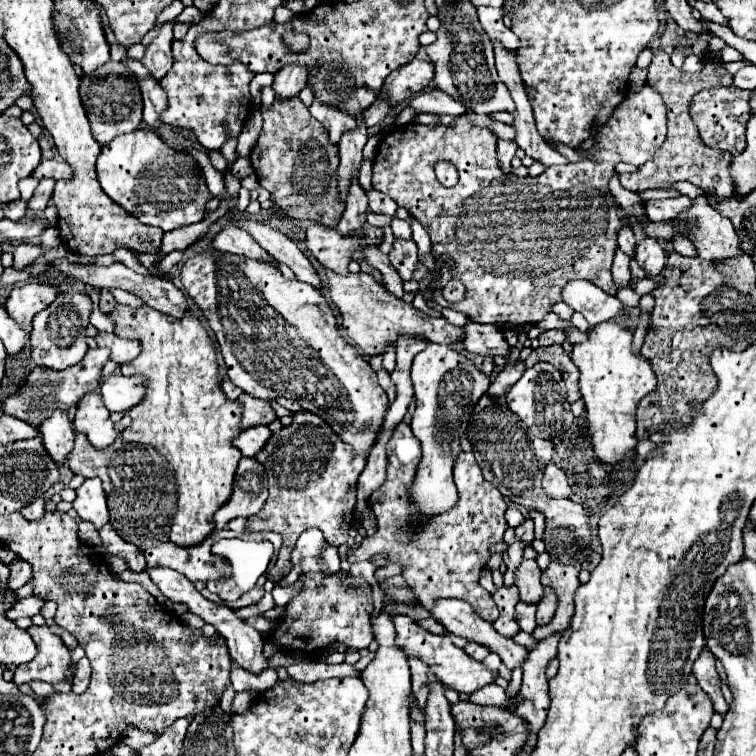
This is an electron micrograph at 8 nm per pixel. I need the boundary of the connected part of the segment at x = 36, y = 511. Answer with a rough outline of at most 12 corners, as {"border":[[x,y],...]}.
{"border":[[45,499],[33,501],[21,513],[25,519],[45,515]]}

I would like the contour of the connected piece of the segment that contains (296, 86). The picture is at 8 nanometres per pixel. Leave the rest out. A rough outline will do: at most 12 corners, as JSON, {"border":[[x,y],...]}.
{"border":[[285,65],[275,73],[277,97],[297,95],[309,79],[305,65]]}

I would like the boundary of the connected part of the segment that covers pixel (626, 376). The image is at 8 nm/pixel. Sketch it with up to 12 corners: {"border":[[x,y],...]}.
{"border":[[621,315],[575,343],[591,445],[631,463],[655,373]]}

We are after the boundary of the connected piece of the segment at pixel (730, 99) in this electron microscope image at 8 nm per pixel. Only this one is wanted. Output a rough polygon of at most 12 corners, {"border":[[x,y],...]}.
{"border":[[701,89],[691,119],[705,145],[745,149],[749,95]]}

